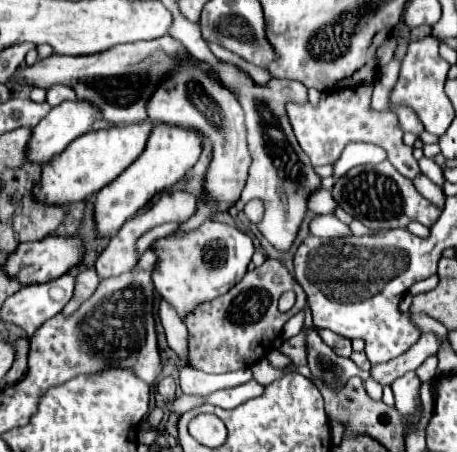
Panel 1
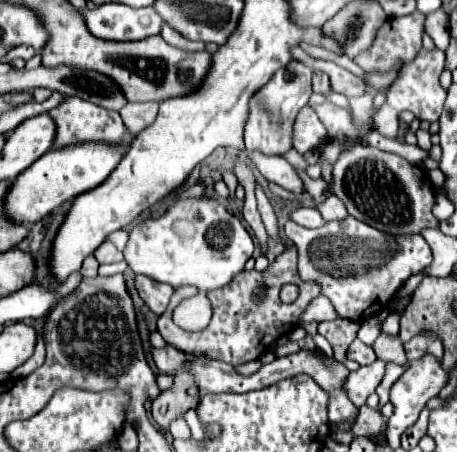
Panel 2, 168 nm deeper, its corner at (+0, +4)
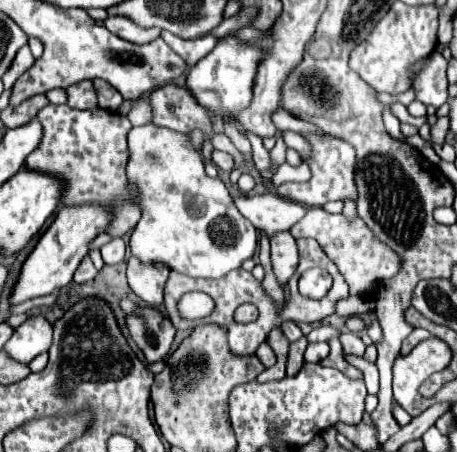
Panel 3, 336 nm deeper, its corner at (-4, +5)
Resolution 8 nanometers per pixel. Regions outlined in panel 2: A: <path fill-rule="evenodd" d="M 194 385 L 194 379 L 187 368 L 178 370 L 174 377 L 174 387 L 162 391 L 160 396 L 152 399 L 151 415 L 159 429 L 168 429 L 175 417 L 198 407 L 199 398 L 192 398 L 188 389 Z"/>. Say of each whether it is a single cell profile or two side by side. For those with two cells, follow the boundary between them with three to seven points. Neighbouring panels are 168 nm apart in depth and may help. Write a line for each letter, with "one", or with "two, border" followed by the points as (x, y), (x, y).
A: one

